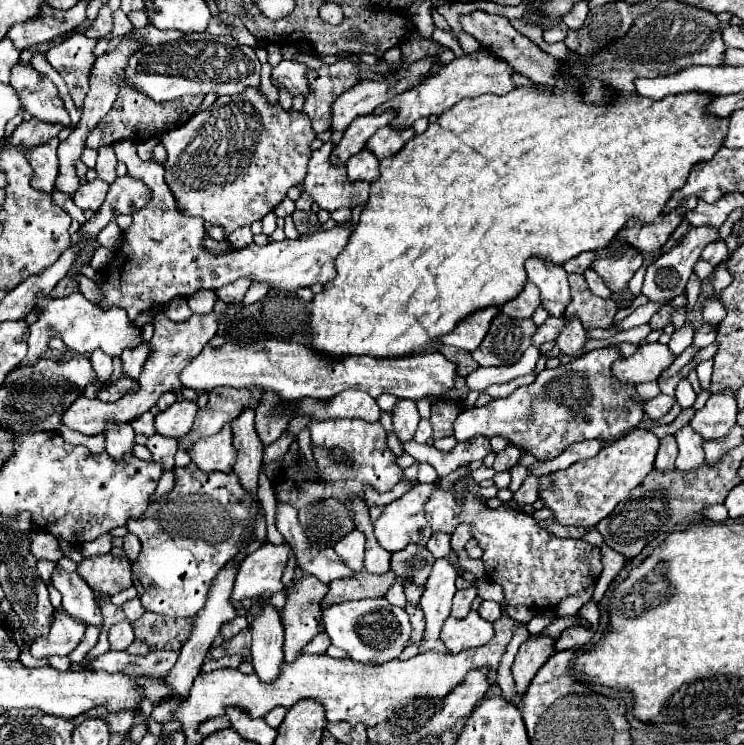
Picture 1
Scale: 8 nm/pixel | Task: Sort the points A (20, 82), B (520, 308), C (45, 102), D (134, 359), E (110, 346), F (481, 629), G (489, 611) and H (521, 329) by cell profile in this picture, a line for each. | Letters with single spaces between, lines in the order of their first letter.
A C
B
D
E
F
G
H

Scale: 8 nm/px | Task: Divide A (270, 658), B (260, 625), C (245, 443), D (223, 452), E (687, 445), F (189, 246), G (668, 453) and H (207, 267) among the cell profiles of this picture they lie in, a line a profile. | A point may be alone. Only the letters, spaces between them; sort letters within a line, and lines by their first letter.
A B
C
D
E
F H
G

